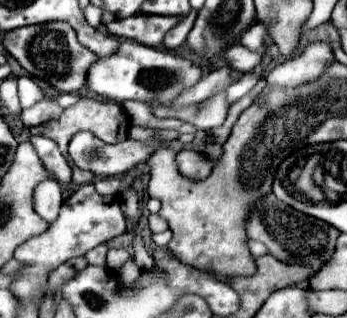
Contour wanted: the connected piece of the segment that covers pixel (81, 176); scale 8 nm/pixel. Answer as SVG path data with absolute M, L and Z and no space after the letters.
M69 163L69 165L71 165L71 169L73 169L73 183L83 185L93 181L94 174L91 173L91 171L79 169L75 167L73 163Z

